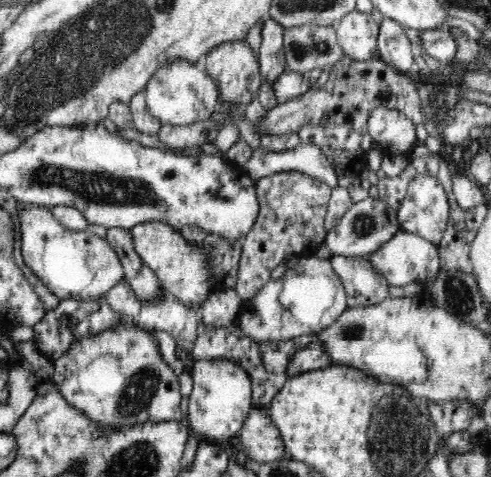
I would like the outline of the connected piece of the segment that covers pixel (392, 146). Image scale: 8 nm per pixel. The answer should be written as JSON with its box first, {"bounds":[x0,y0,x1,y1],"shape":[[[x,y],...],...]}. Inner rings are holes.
{"bounds":[366,105,418,163],"shape":[[[384,105],[372,107],[366,125],[373,140],[370,150],[379,149],[382,158],[404,156],[408,163],[412,160],[411,154],[418,144],[416,124],[403,111]]]}

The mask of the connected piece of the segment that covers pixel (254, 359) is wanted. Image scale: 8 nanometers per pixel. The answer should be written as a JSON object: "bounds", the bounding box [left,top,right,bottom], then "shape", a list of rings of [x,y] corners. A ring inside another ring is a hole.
{"bounds":[190,317,318,410],"shape":[[[237,317],[232,320],[227,327],[214,327],[214,325],[206,325],[204,321],[199,320],[197,324],[197,337],[194,341],[193,351],[190,359],[234,359],[244,370],[247,370],[248,376],[252,381],[252,406],[256,409],[265,410],[268,404],[278,390],[284,386],[288,380],[285,368],[290,362],[292,355],[298,350],[306,348],[310,342],[318,342],[317,333],[314,335],[304,335],[299,339],[285,340],[281,344],[269,344],[268,342],[254,341],[254,339],[240,333],[238,329]]]}

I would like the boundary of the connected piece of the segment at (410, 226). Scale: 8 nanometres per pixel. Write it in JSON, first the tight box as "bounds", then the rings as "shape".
{"bounds":[397,174,449,245],"shape":[[[417,174],[415,177],[411,177],[406,196],[403,198],[402,204],[397,211],[401,229],[405,232],[418,234],[435,245],[442,240],[449,222],[449,203],[442,183],[435,176]]]}

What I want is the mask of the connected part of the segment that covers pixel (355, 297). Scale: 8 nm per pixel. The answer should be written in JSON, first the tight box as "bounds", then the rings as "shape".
{"bounds":[330,256,391,307],"shape":[[[330,256],[331,267],[341,278],[349,307],[379,305],[389,297],[391,283],[382,277],[370,261],[359,257]]]}

